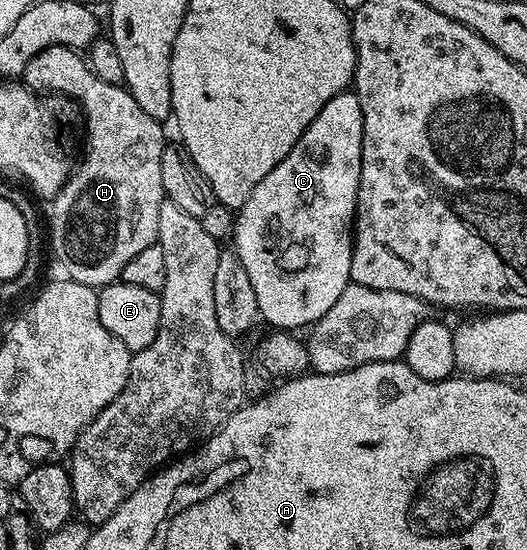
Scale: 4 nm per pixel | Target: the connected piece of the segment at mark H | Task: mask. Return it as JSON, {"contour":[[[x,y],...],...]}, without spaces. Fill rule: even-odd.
{"contour":[[[55,45],[54,47],[46,47],[30,59],[22,74],[23,84],[27,85],[33,91],[41,91],[44,93],[65,93],[68,97],[76,97],[76,101],[80,104],[80,109],[84,112],[84,129],[88,134],[84,137],[84,154],[80,157],[80,162],[75,162],[74,168],[68,174],[68,181],[61,187],[60,193],[51,202],[52,205],[52,249],[56,252],[56,257],[60,260],[60,265],[65,269],[67,276],[71,280],[90,285],[93,287],[103,287],[111,285],[113,281],[120,280],[120,272],[122,267],[126,267],[126,263],[130,263],[130,259],[134,259],[134,255],[138,255],[145,249],[156,244],[156,236],[158,235],[158,211],[162,211],[162,203],[166,200],[164,196],[164,188],[162,187],[162,151],[166,144],[164,138],[165,126],[153,119],[150,115],[146,115],[146,111],[142,111],[142,107],[138,107],[138,103],[134,103],[134,95],[130,95],[123,85],[115,85],[114,83],[106,83],[106,79],[98,79],[95,69],[88,64],[87,60],[77,50],[70,47],[62,47]]]}

